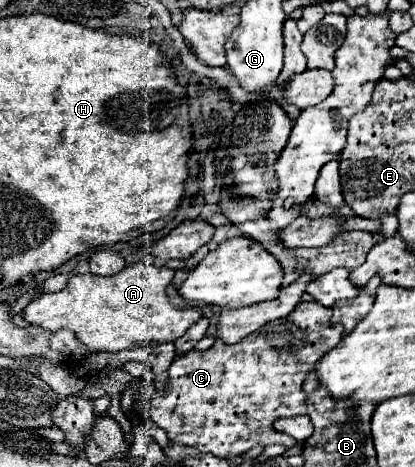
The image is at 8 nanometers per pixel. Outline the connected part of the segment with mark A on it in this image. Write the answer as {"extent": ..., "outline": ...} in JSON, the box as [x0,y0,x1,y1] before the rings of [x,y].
{"extent":[24,261,202,351],"outline":[[[140,261],[124,267],[118,275],[72,275],[70,287],[58,293],[46,293],[24,309],[24,319],[48,331],[70,329],[90,351],[122,351],[168,343],[186,333],[202,311],[178,309],[170,303],[168,285],[174,279],[174,269],[158,267],[150,261]]]}

